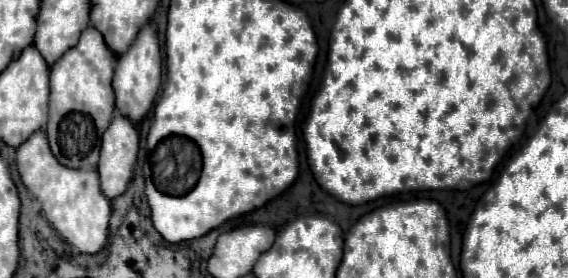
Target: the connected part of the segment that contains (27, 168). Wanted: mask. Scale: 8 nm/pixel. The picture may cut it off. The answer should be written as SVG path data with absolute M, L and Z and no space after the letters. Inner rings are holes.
M39 130L29 136L17 148L17 168L23 184L29 192L41 202L43 212L51 226L75 248L87 254L95 254L103 248L109 234L109 216L111 216L111 200L103 194L99 184L97 168L77 170L63 166L51 152L47 132Z

